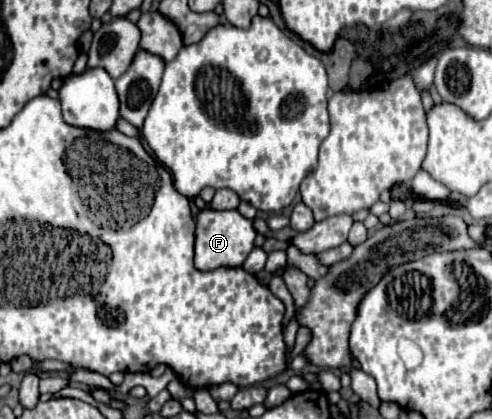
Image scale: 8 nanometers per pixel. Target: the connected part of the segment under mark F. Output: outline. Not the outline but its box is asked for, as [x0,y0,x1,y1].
[195,209,255,271]

